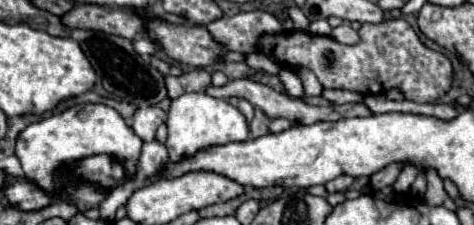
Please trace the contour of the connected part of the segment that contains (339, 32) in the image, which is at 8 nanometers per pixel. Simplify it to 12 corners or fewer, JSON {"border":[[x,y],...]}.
{"border":[[349,21],[331,31],[331,37],[345,45],[359,43]]}

